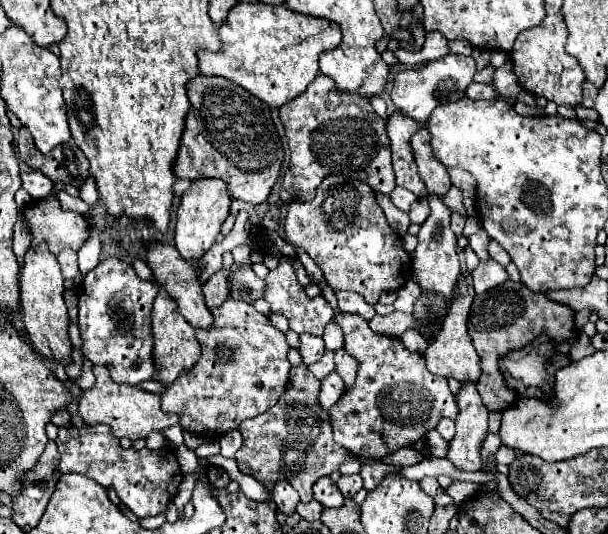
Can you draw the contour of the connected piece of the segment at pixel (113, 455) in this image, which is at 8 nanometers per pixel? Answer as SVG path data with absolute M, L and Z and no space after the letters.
M107 425L93 427L59 427L59 435L55 439L59 447L59 471L61 473L83 473L95 479L105 489L115 489L121 503L131 509L137 517L153 517L165 513L167 503L175 497L177 487L181 483L181 467L171 449L163 447L151 451L143 447L141 451L123 449L119 439L111 435Z

